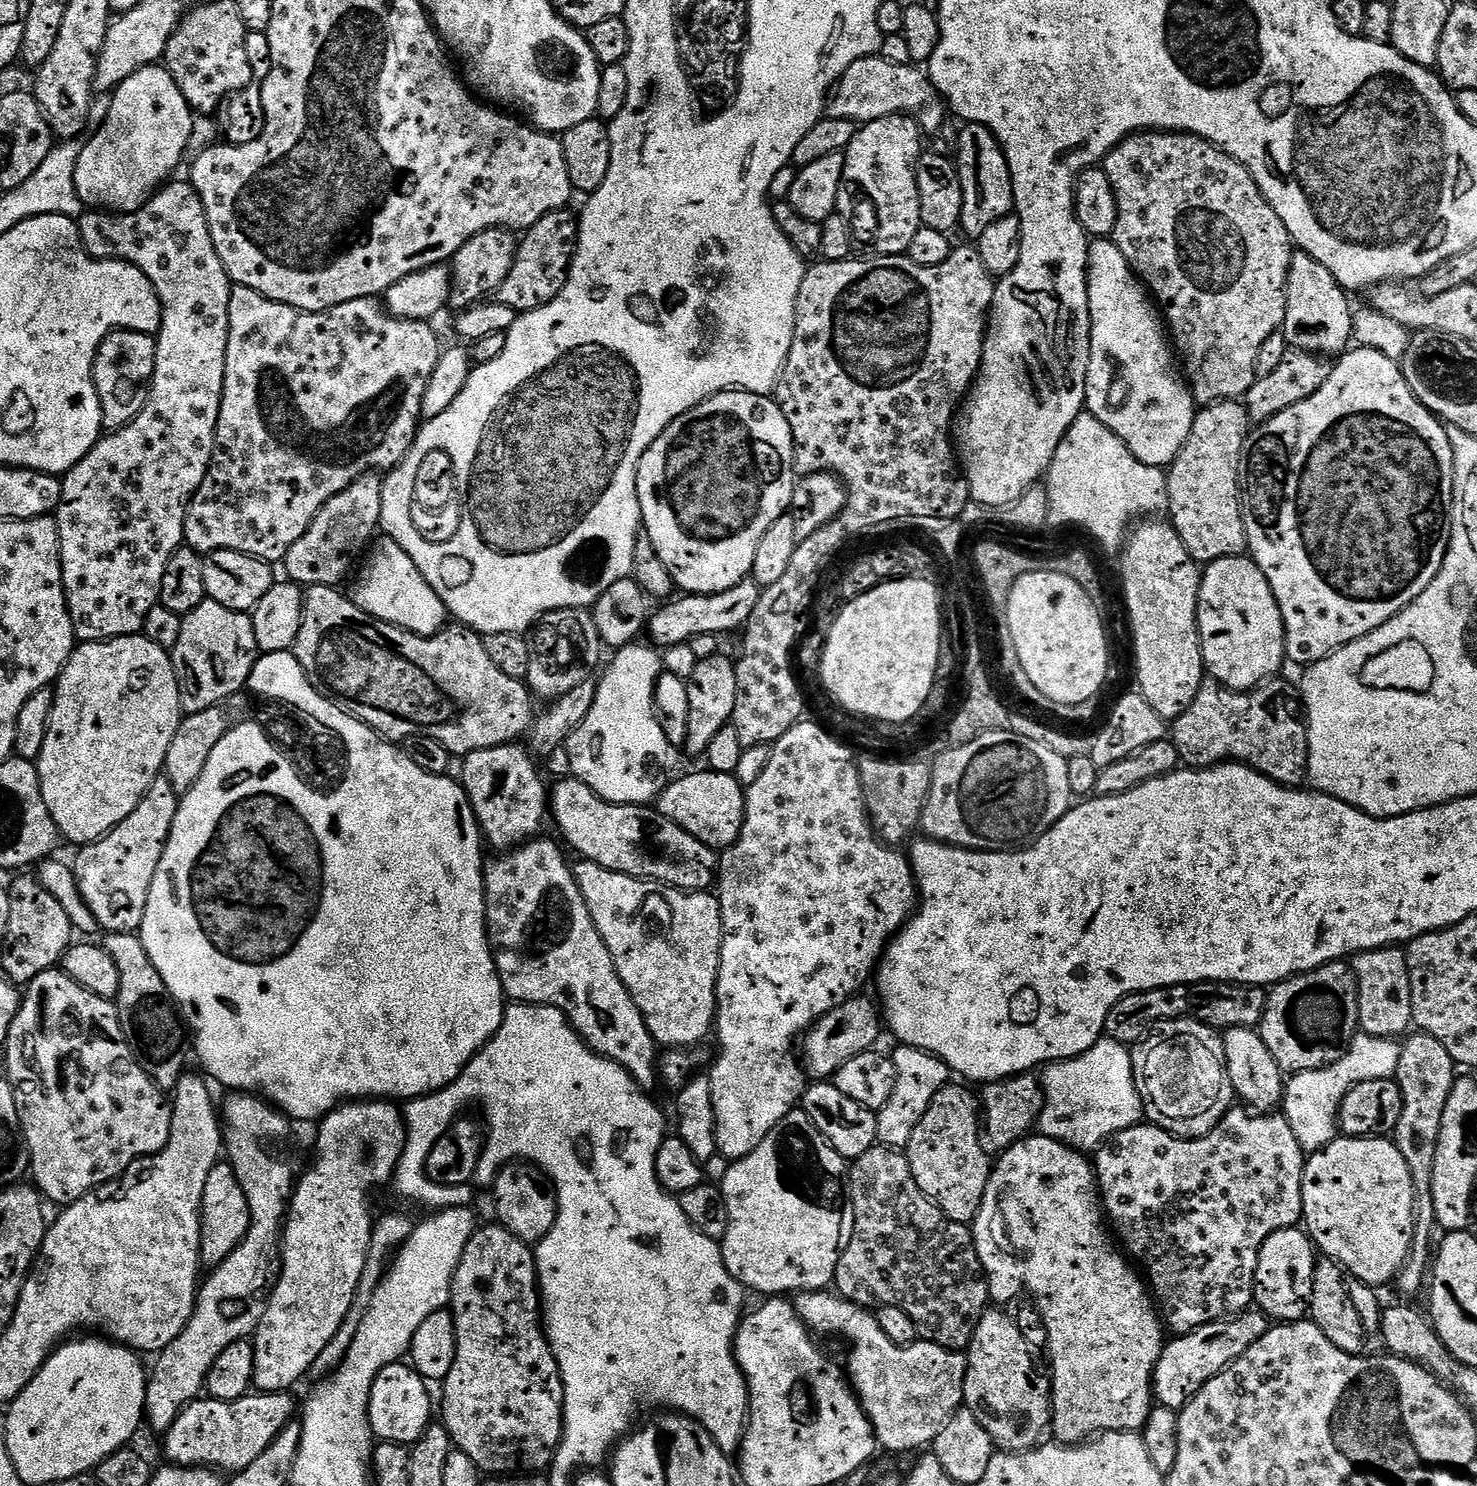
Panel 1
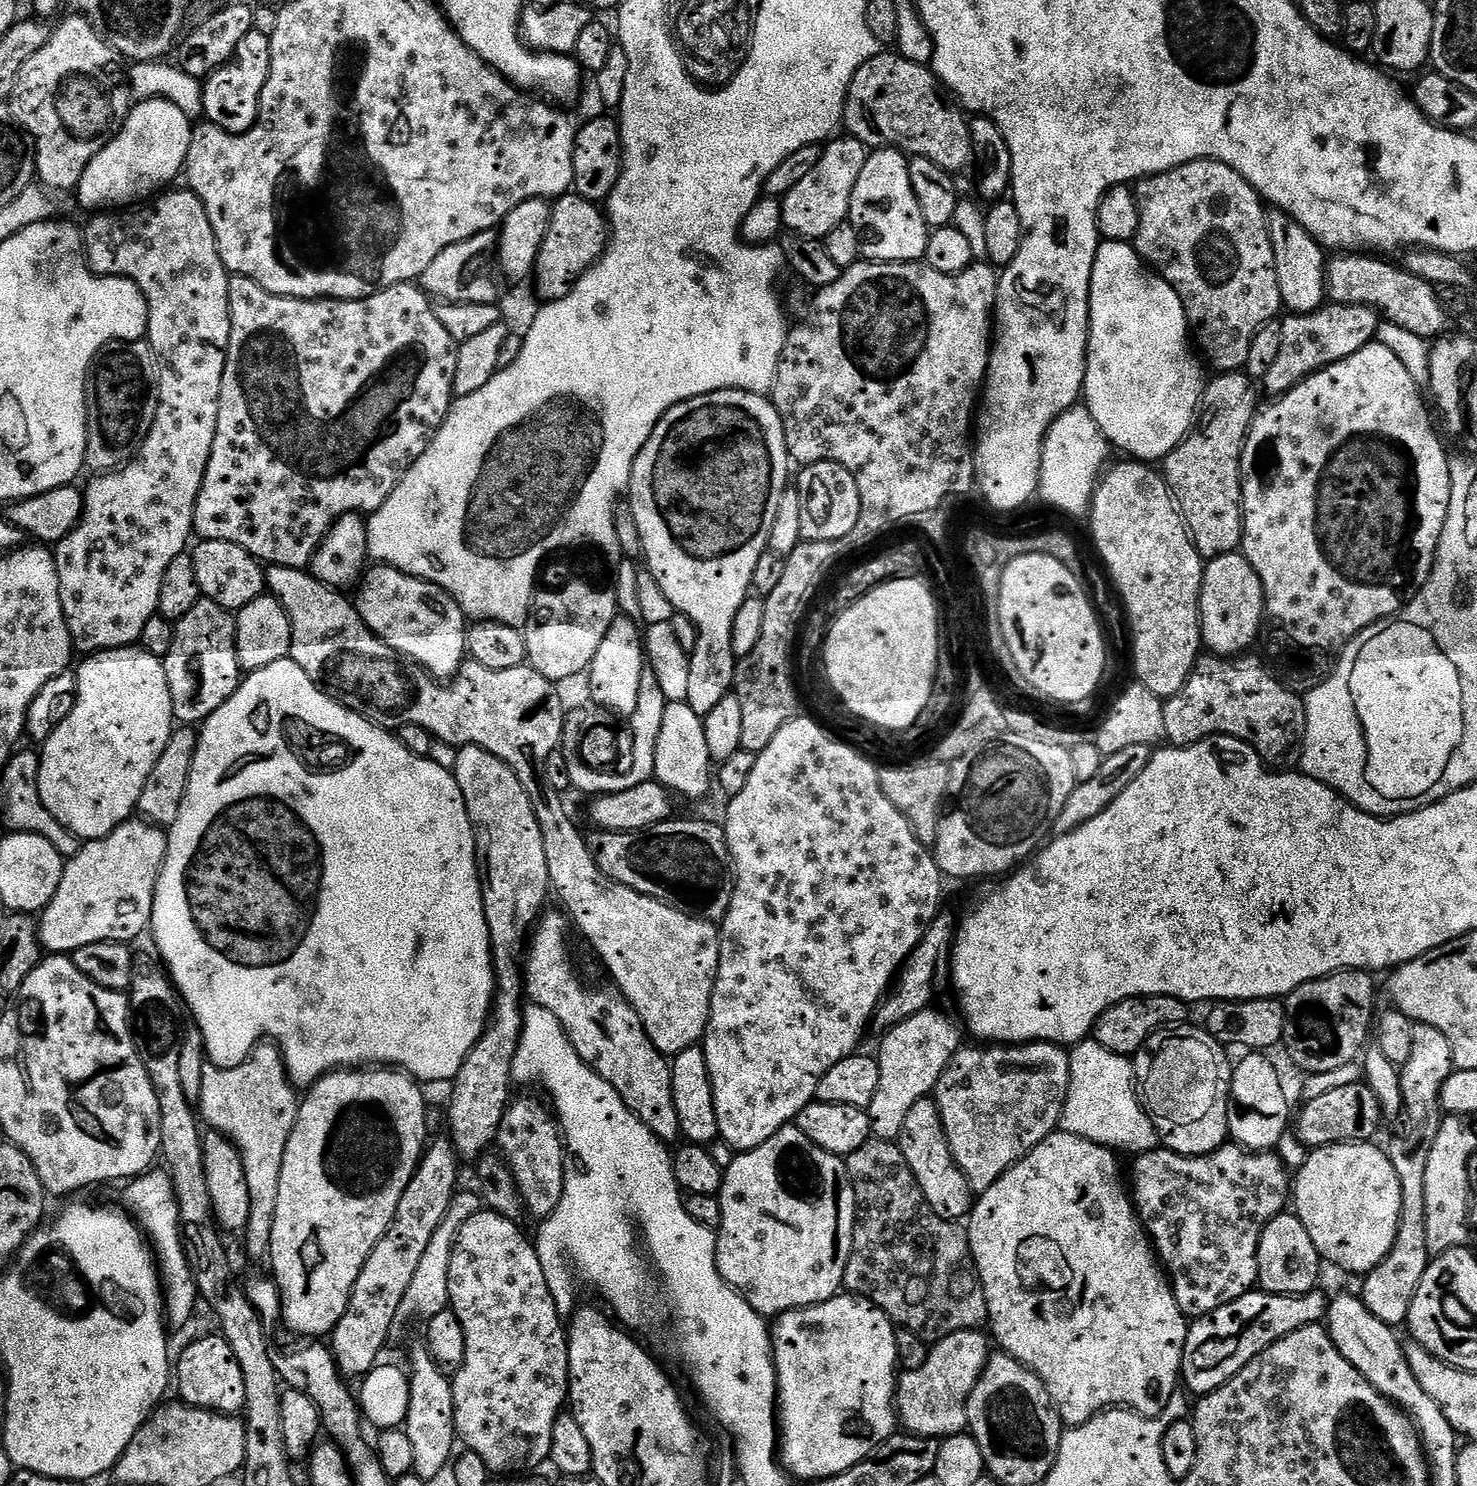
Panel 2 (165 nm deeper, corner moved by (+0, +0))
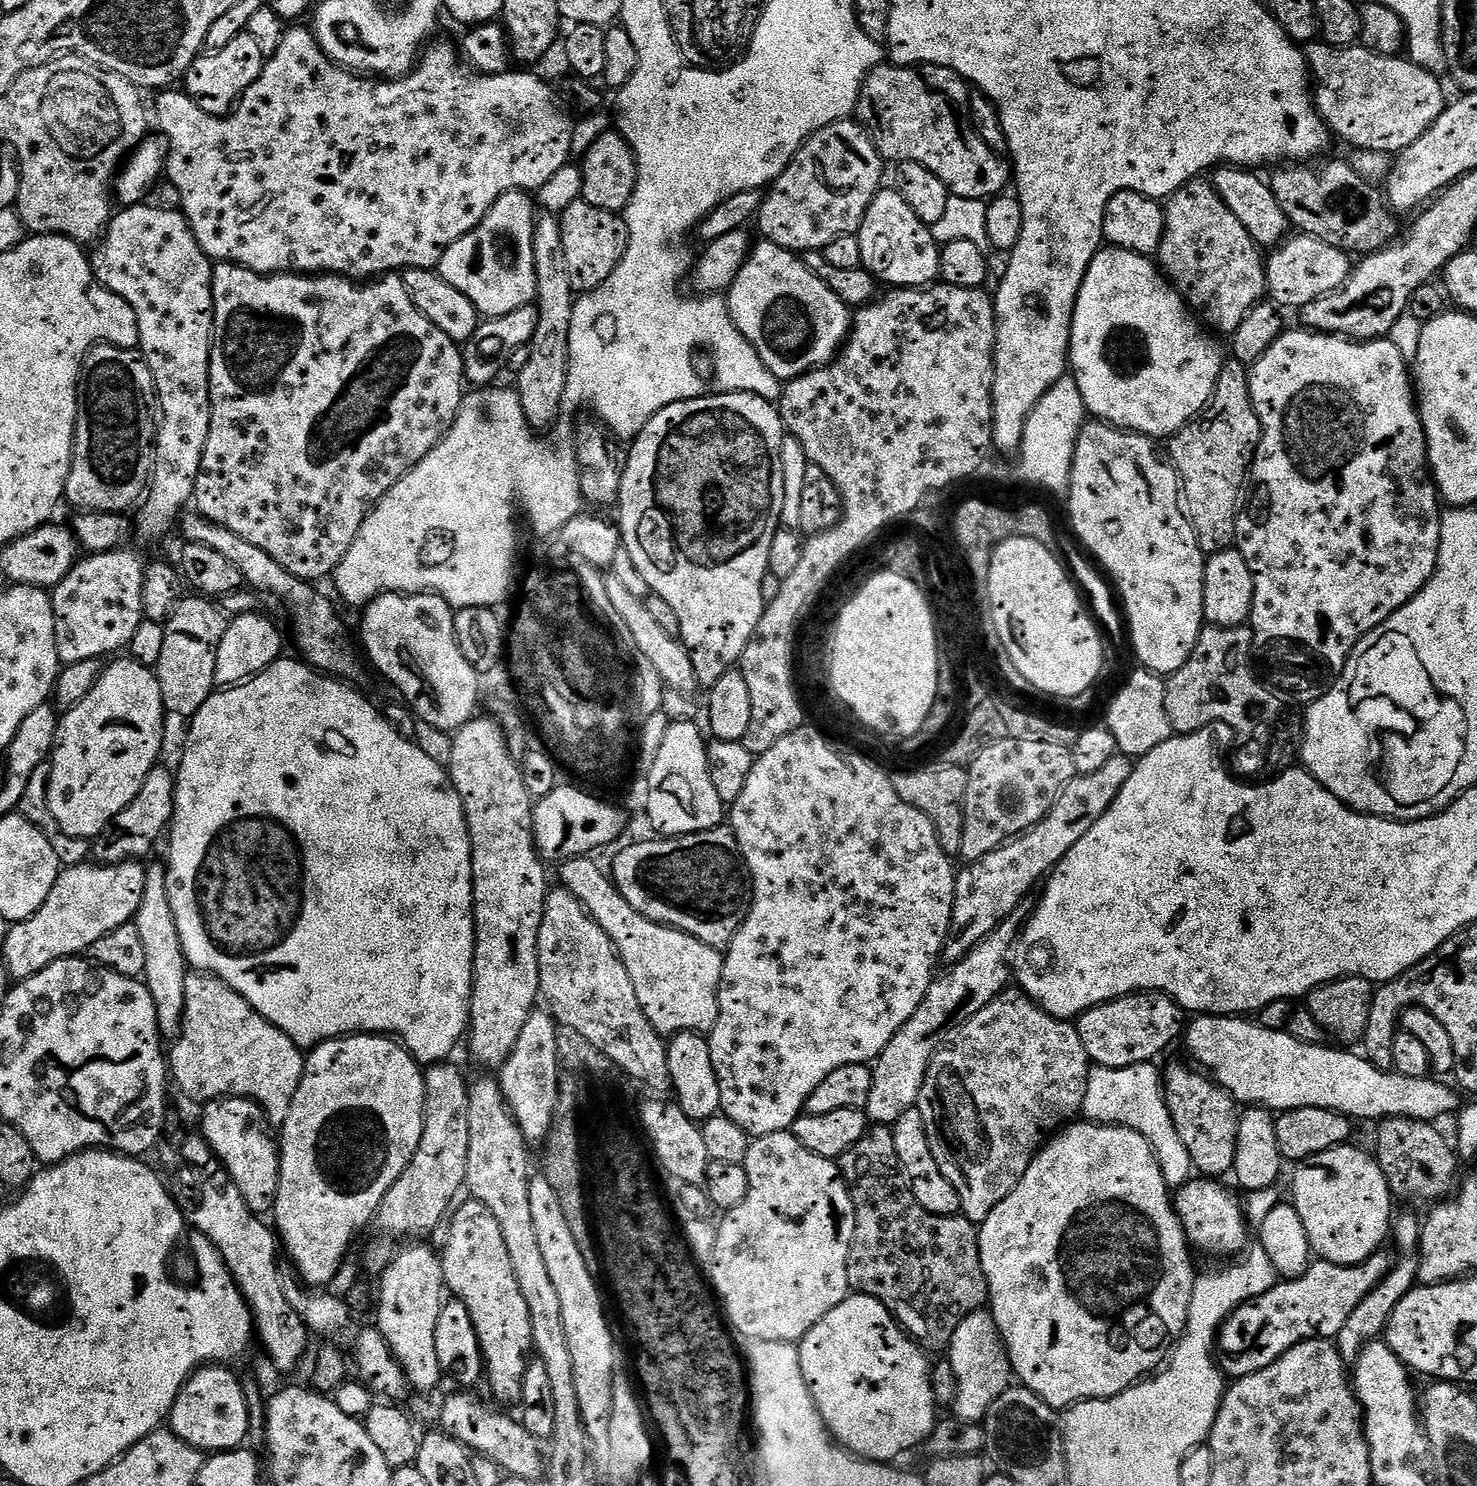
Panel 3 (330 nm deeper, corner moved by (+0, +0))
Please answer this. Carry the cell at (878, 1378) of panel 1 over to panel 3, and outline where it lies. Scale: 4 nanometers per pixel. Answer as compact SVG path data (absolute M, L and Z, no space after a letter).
M981 1310L967 1316L962 1326L954 1330L946 1359L954 1366L954 1374L958 1378L958 1394L956 1401L950 1405L951 1411L963 1420L983 1421L992 1403L1014 1380L1008 1348L1004 1345L991 1311Z

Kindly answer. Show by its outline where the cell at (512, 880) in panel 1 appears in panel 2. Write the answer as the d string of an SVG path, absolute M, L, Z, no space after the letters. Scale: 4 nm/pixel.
M545 911L530 936L524 966L524 990L527 999L542 1006L558 1018L574 1050L626 1102L626 1106L653 1134L665 1142L681 1139L678 1110L674 1110L672 1065L650 1042L640 1021L619 991L608 988L587 988L576 977L572 948L568 945L570 920L563 911Z

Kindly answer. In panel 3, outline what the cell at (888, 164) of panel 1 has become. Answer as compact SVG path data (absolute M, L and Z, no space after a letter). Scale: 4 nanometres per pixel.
M892 186L881 187L862 218L858 233L862 246L862 266L881 285L892 288L927 288L940 280L940 249L931 227L923 224L906 206L906 198Z

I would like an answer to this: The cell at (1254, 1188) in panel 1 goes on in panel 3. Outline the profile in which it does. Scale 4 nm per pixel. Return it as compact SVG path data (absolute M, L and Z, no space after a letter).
M1193 1178L1188 1183L1179 1185L1174 1192L1174 1207L1189 1245L1197 1253L1209 1252L1212 1256L1236 1258L1249 1247L1250 1221L1245 1205L1219 1179Z

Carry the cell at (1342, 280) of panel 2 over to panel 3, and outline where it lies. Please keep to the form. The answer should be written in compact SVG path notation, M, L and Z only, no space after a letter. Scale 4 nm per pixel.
M1303 234L1294 236L1271 249L1264 270L1267 295L1271 303L1284 310L1287 308L1302 309L1310 302L1338 291L1348 281L1354 267L1353 261L1348 261L1351 260L1349 253L1330 246L1330 242L1322 242L1318 238Z

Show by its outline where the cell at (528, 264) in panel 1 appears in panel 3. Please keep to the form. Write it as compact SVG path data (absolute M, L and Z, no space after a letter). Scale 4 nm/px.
M581 198L572 203L565 212L559 213L558 219L573 292L583 294L601 288L606 278L614 274L618 262L622 262L628 249L628 231L623 215L598 210L598 206L590 206Z

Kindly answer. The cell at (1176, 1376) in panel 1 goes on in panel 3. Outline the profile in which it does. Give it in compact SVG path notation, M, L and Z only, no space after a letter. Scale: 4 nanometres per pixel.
M1381 1250L1373 1254L1369 1260L1363 1260L1360 1264L1351 1264L1343 1268L1340 1264L1331 1264L1322 1259L1308 1265L1308 1272L1302 1274L1296 1280L1277 1283L1275 1288L1266 1294L1255 1296L1251 1302L1244 1304L1241 1308L1235 1308L1228 1319L1220 1327L1220 1335L1214 1349L1218 1357L1221 1372L1228 1378L1239 1378L1249 1376L1258 1370L1266 1370L1270 1362L1278 1362L1286 1350L1298 1346L1307 1340L1322 1339L1332 1340L1342 1330L1346 1318L1350 1318L1358 1302L1378 1286L1378 1282L1384 1279L1390 1267L1390 1256L1387 1251Z

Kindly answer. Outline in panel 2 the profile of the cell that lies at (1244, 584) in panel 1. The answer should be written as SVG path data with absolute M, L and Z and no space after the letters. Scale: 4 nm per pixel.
M1239 551L1231 552L1207 561L1204 566L1204 581L1200 591L1200 634L1202 644L1209 653L1235 658L1247 653L1252 643L1257 643L1266 620L1264 587L1250 562Z

